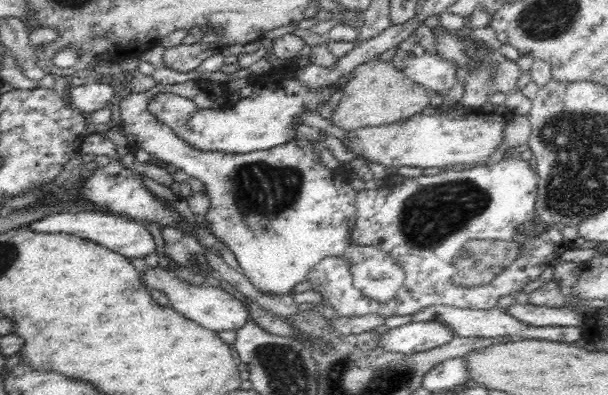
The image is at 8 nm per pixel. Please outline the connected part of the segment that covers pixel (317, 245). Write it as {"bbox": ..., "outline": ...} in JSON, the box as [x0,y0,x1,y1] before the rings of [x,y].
{"bbox":[120,79,405,302],"outline":[[[194,79],[175,85],[156,83],[146,92],[130,93],[120,100],[121,133],[126,136],[128,147],[144,149],[151,156],[174,164],[177,170],[183,170],[187,176],[198,178],[205,186],[204,192],[210,200],[210,208],[204,216],[206,229],[222,241],[234,254],[242,275],[262,292],[268,294],[291,294],[292,288],[307,280],[308,274],[323,260],[330,256],[343,256],[351,266],[355,285],[364,296],[388,302],[396,296],[403,286],[405,273],[400,264],[388,252],[374,246],[360,246],[352,243],[350,234],[356,224],[356,197],[358,192],[352,188],[348,165],[340,163],[335,169],[329,169],[321,161],[314,161],[313,143],[306,138],[298,138],[289,143],[263,151],[252,151],[246,154],[228,154],[227,152],[210,152],[196,150],[185,140],[174,134],[174,131],[162,124],[147,106],[158,93],[172,93],[190,100],[192,107],[198,109],[224,109],[228,103],[224,96],[231,96],[227,84],[218,81]]]}

